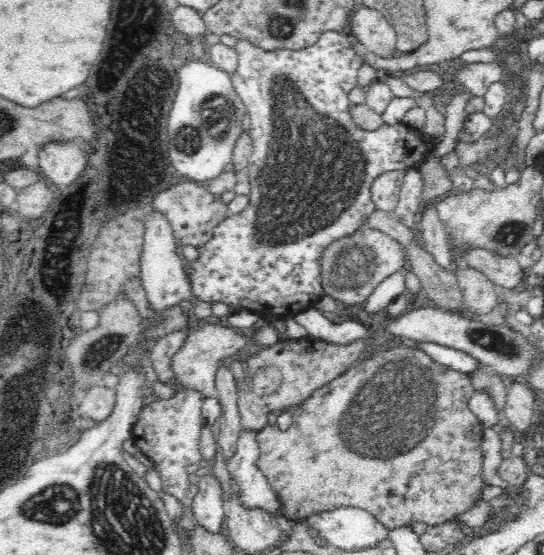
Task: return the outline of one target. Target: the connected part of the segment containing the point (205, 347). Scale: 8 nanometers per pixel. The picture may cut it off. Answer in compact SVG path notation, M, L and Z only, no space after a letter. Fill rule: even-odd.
M198 324L197 327L187 331L184 345L178 348L171 357L169 369L171 369L171 380L152 380L147 383L147 389L152 389L152 397L156 399L172 399L178 389L191 389L199 391L204 398L215 396L215 373L222 363L222 360L228 355L234 355L242 350L249 339L242 337L240 333L234 330L228 330L218 324Z

